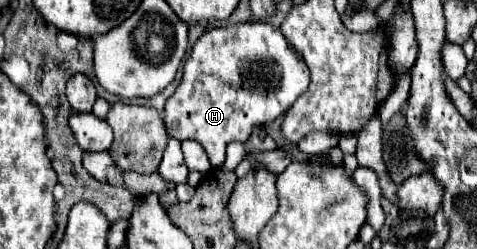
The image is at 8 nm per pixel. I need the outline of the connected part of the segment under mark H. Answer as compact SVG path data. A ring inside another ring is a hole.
M247 21L247 23L239 23L239 25L215 27L215 29L205 31L205 33L199 37L199 41L193 45L193 51L191 51L189 59L185 61L181 85L177 87L177 91L175 91L175 93L167 99L167 103L165 103L165 127L167 127L169 135L171 135L173 139L177 139L177 141L191 139L191 141L201 143L203 149L205 149L207 155L209 155L211 165L213 165L213 167L221 167L223 161L225 161L225 149L227 149L227 145L229 145L231 141L241 141L241 143L245 143L245 141L251 137L253 127L261 127L261 125L265 125L265 123L275 121L277 117L281 117L281 115L295 103L295 99L307 91L307 87L309 87L309 67L307 67L307 63L303 63L303 57L301 57L299 53L295 53L295 51L289 47L287 39L283 39L283 35L279 35L279 29L271 27L271 25L265 23L265 21ZM257 65L261 67L259 73L255 73L255 67L257 67ZM267 73L269 73L269 91L263 87L265 81L267 81Z

